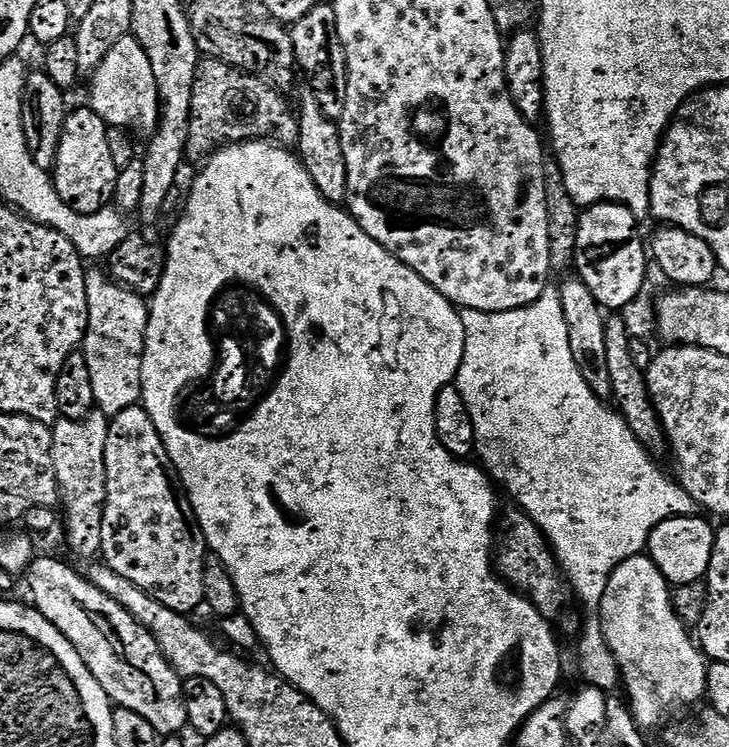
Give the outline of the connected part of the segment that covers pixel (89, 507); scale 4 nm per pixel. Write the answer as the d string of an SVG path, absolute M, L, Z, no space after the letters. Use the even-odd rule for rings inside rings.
M96 410L85 420L57 419L50 428L52 474L58 489L58 500L64 503L64 532L68 535L68 548L74 555L88 561L100 556L109 423L109 417Z

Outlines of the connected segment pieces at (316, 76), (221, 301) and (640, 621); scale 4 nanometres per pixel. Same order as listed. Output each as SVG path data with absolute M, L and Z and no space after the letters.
M321 4L310 14L302 17L290 30L293 50L299 71L308 75L307 87L317 99L326 119L338 122L346 106L346 56L342 50L342 40L338 38L336 15L331 5Z
M228 280L228 284L220 284L220 288L212 292L208 308L204 308L204 337L208 339L216 364L232 364L232 408L220 408L220 440L224 440L224 432L241 432L242 426L247 426L261 412L262 406L273 401L294 355L292 328L288 328L280 306L261 288L256 288L256 284L248 284L248 280Z
M647 555L631 556L616 567L614 574L610 574L606 594L602 594L602 602L598 609L599 631L608 643L613 658L616 659L619 675L622 677L623 691L624 688L628 691L626 700L630 705L632 717L644 730L656 727L659 729L665 723L663 720L671 714L672 708L696 704L708 690L709 661L694 643L693 637L688 637L682 622L684 620L678 615L668 588L670 588L669 581L665 580Z

